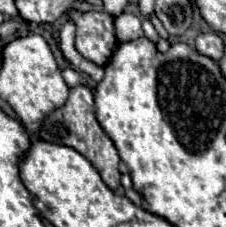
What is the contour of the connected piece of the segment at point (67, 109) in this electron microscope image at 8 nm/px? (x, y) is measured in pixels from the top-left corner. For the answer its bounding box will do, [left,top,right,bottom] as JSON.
[39,86,119,190]

